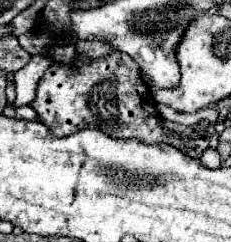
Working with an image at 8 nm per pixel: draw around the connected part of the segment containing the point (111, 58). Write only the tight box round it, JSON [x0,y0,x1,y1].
[31,51,195,151]

